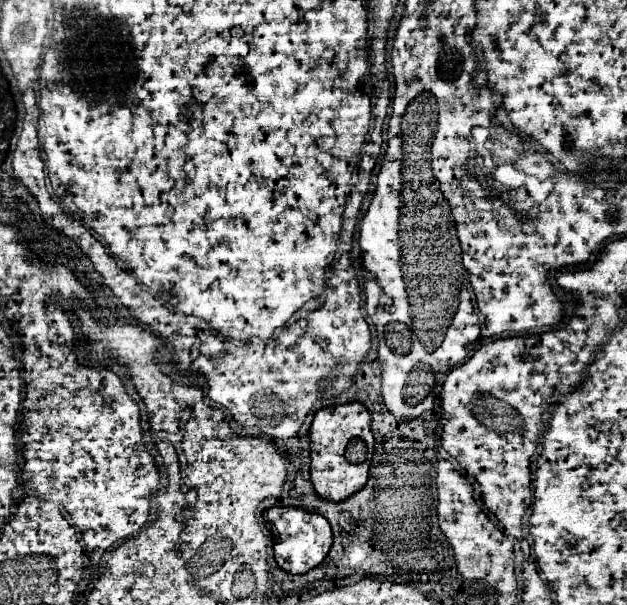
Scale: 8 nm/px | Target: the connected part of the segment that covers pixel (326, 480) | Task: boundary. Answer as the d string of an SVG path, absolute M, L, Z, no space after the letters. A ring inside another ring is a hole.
M356 400L342 406L320 408L314 414L314 422L310 428L310 476L318 496L330 500L344 500L366 484L370 460L374 454L374 436L370 430L370 422L372 418L368 408Z

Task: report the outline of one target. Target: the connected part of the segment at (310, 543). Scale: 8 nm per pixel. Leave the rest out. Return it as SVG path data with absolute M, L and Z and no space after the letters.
M272 506L266 510L266 520L272 522L274 534L274 558L280 568L290 574L306 574L310 568L318 566L330 546L332 546L332 530L324 516L316 512L308 512L304 508L286 508L286 506Z

